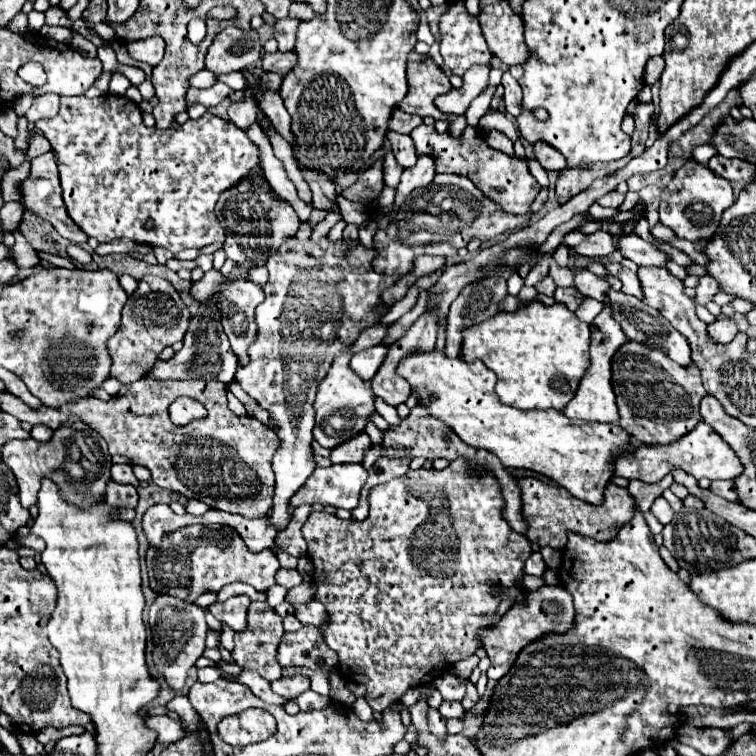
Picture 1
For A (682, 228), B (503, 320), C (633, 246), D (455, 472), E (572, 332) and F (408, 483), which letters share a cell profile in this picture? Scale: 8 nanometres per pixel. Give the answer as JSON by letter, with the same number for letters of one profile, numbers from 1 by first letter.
{"A":1,"B":2,"C":3,"D":4,"E":2,"F":4}

